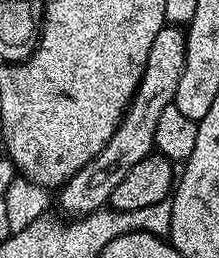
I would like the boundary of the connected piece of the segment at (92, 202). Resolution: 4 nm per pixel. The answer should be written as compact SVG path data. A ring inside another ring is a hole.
M170 23L164 24L161 31L157 31L157 39L153 39L153 47L149 47L149 59L145 63L145 71L141 75L141 83L133 95L129 107L123 112L121 123L117 131L113 131L113 139L105 143L101 152L85 167L77 171L58 190L59 205L64 209L68 218L84 217L87 213L92 213L98 209L104 208L110 202L113 195L113 187L125 179L125 174L132 169L141 159L145 159L155 149L155 136L157 135L157 122L161 120L161 111L165 107L173 104L177 95L177 83L181 83L181 71L185 67L185 51L187 50L187 35L182 28L176 27Z

